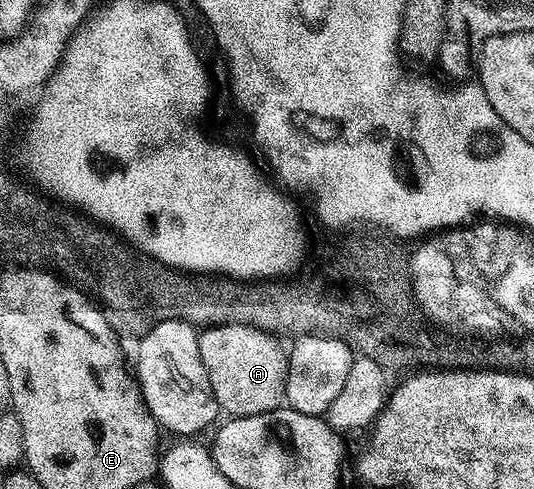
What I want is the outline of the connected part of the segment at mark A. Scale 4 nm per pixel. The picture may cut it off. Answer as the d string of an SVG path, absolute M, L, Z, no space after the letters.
M227 323L204 327L199 337L198 353L202 353L212 395L225 416L257 415L285 406L288 351L277 336L251 325Z

